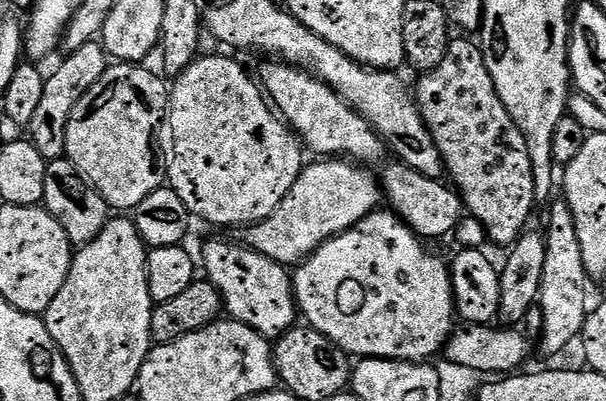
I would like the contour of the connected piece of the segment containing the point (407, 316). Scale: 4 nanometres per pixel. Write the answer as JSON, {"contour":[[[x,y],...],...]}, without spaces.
{"contour":[[[374,210],[351,229],[333,236],[300,264],[291,275],[293,298],[304,322],[335,341],[335,345],[349,352],[350,356],[429,361],[432,355],[442,354],[455,330],[450,264],[432,255],[425,248],[428,246],[392,210],[381,210]]]}

